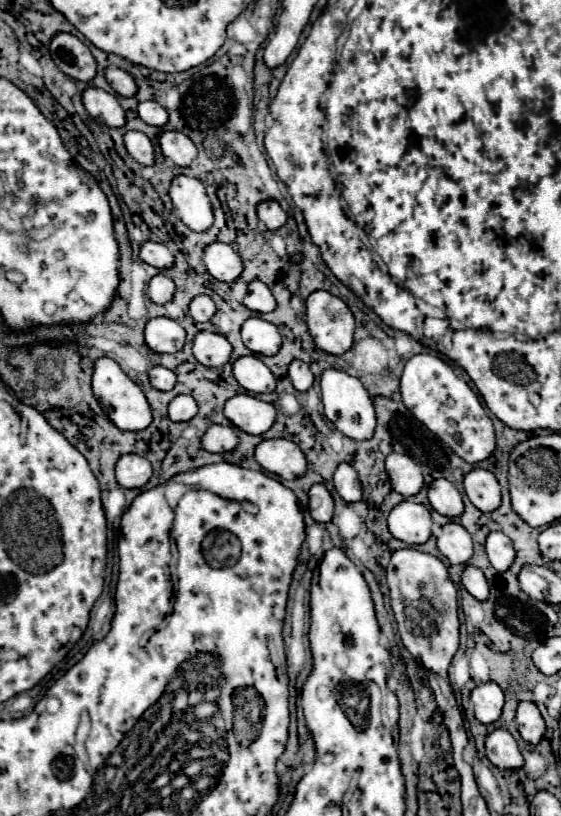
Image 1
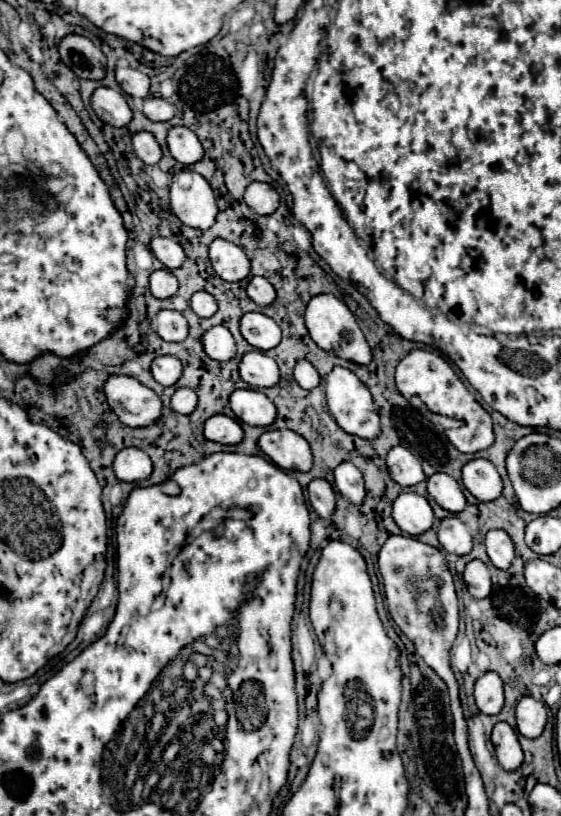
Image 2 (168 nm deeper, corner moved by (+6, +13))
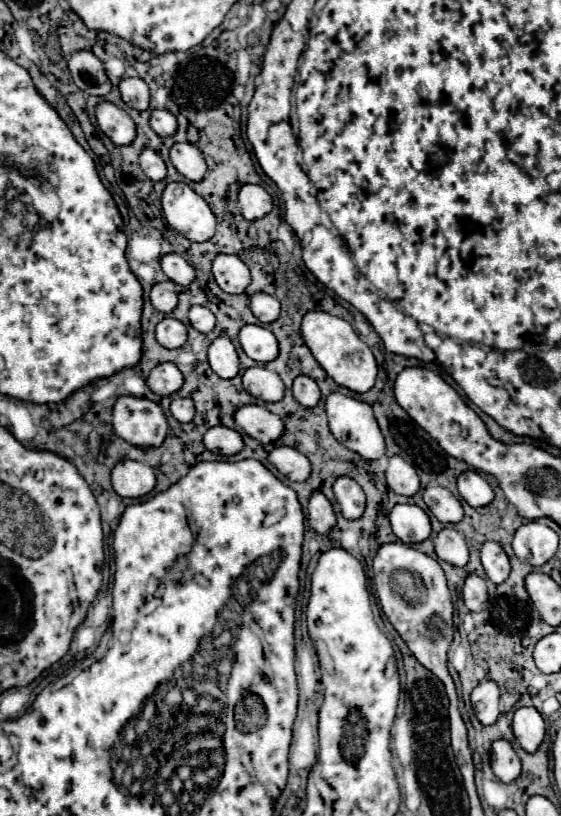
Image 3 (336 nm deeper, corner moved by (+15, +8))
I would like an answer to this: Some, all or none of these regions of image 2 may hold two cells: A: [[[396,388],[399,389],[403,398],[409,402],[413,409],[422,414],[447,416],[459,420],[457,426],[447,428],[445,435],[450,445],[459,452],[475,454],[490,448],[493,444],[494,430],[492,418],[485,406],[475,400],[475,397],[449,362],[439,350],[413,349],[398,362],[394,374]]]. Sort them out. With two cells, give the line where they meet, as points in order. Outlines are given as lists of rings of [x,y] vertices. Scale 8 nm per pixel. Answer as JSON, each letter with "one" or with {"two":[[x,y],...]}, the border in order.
{"A":"one"}

